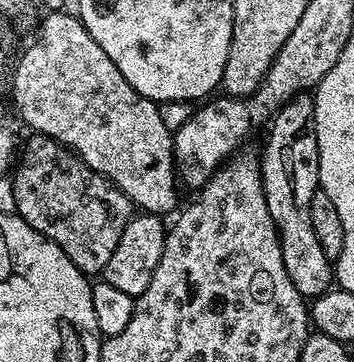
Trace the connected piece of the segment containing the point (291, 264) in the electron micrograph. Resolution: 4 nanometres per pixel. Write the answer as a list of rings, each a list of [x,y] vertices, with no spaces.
[[[308,93],[296,95],[272,116],[267,131],[268,140],[260,155],[260,180],[266,193],[266,209],[274,217],[280,238],[282,265],[286,265],[286,273],[290,273],[290,281],[294,281],[300,295],[323,295],[333,286],[334,267],[322,253],[310,221],[310,201],[320,186],[315,98]]]

